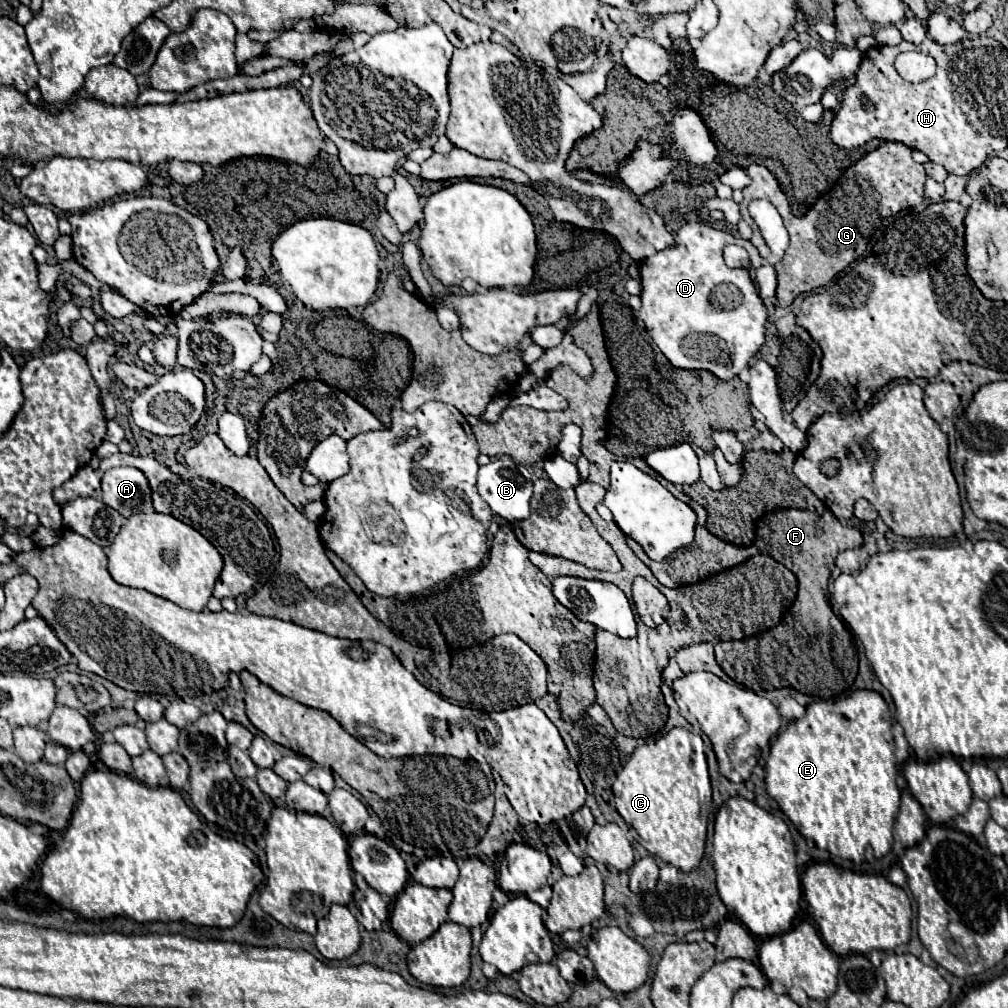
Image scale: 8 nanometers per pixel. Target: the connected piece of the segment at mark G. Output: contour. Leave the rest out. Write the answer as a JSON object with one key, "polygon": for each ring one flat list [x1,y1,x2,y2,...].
{"polygon":[[883,141,875,151,867,153,863,159,859,159,855,165,851,165,841,179,835,183,831,191,819,197,815,207,803,217,795,217,791,213,791,207,777,185,777,179,765,165,749,165,747,175,751,183,743,189,743,201,739,203,741,217,751,225,753,237,751,243,757,247,757,251,767,257,763,251,765,245,761,243,759,229,755,221,749,217,747,205,753,199,767,199,771,201,777,211,783,217,783,223,789,231,789,247,785,251,785,257,775,265,777,271,777,301,779,307,789,307,793,299,801,293,813,291,821,285,827,285,837,273,841,273,851,261,861,257,867,249,867,243,875,229,883,223,881,215,891,217,903,209,917,207,923,201,923,185,927,179,927,173,921,163,915,163,911,159,911,149,903,143,895,141]]}

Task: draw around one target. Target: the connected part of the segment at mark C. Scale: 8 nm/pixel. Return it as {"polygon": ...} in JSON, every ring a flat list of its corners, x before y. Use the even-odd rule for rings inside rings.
{"polygon":[[675,727,661,737,651,737,639,745,613,783,615,809,643,839,643,847,689,873,701,863,707,834,707,815,711,801,706,746,701,735]]}

